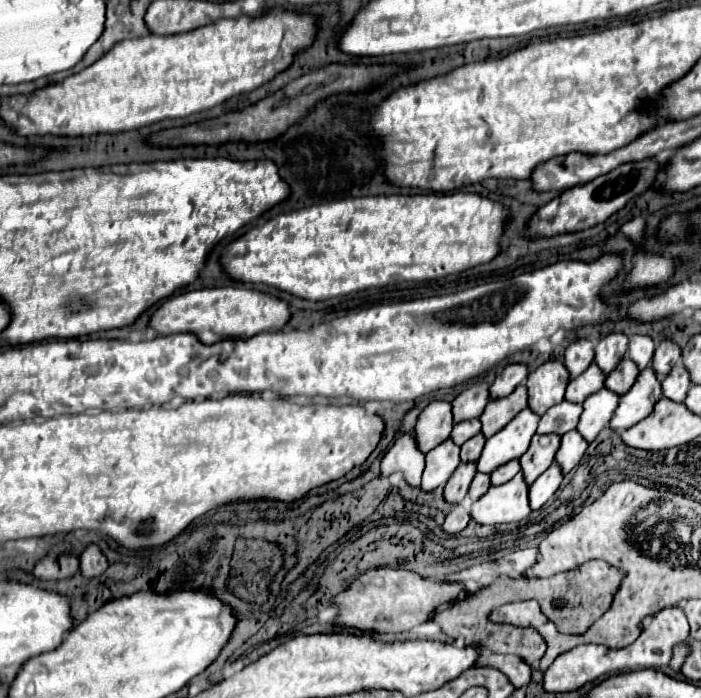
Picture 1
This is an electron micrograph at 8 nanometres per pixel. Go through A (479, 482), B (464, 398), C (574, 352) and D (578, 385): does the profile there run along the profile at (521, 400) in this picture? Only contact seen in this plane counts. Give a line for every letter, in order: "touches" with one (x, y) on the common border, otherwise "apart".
A: apart
B: touches (484, 408)
C: apart
D: apart

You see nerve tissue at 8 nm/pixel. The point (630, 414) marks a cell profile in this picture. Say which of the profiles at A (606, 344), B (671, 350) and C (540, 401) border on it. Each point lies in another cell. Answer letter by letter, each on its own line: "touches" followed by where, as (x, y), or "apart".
A: apart
B: touches (655, 373)
C: apart

